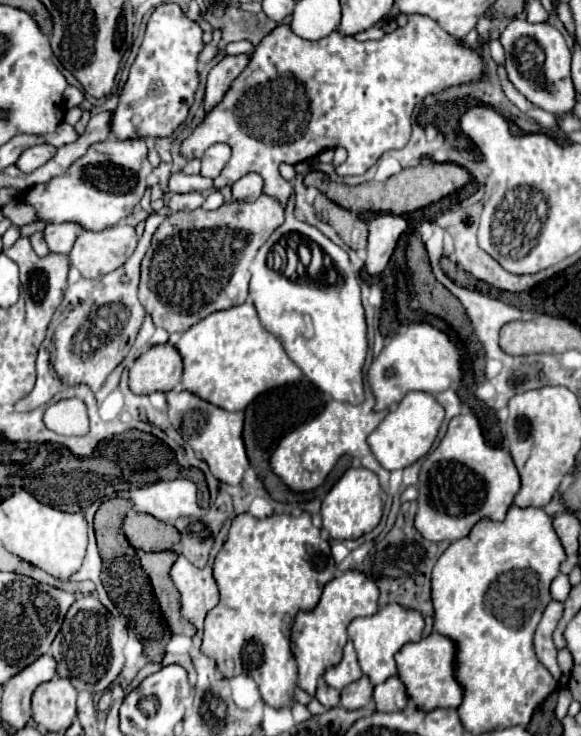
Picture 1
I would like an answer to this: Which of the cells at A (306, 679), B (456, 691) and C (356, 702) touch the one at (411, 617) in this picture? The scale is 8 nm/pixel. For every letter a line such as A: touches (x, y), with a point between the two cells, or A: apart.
A: touches (358, 617)
B: touches (399, 650)
C: touches (369, 680)

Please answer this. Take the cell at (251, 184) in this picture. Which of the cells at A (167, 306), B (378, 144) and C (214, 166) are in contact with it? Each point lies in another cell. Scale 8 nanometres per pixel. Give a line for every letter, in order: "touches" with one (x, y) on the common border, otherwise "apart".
A: touches (247, 200)
B: touches (250, 173)
C: apart

